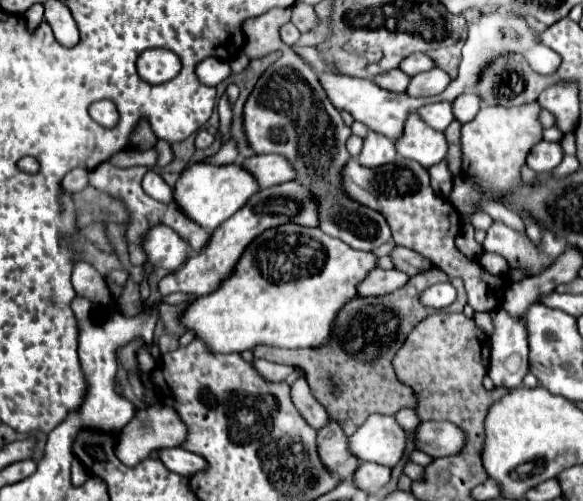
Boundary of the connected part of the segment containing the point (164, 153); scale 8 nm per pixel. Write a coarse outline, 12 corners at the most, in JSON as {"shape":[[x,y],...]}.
{"shape":[[158,140],[154,149],[158,153],[157,166],[173,161],[170,143]]}

